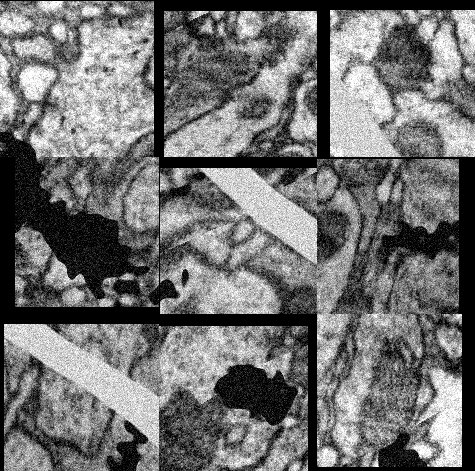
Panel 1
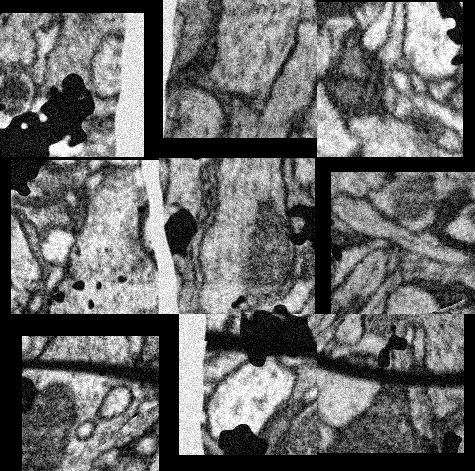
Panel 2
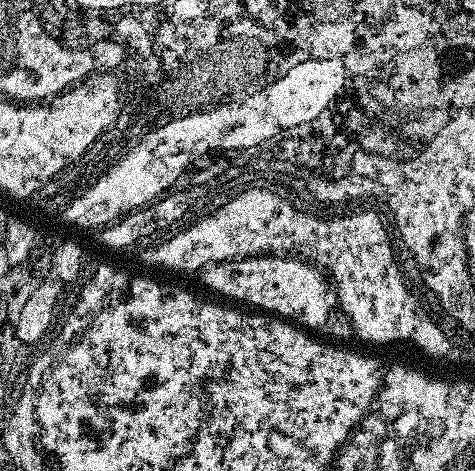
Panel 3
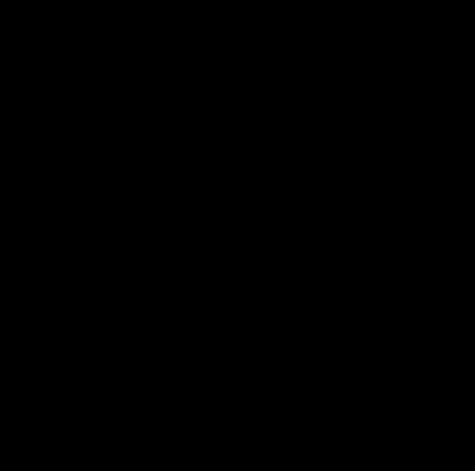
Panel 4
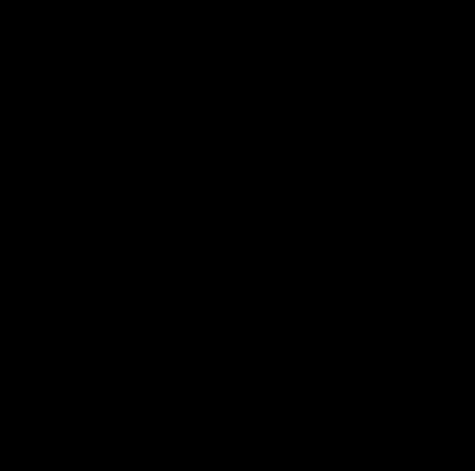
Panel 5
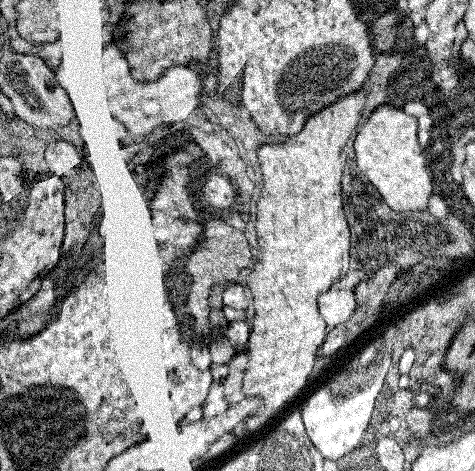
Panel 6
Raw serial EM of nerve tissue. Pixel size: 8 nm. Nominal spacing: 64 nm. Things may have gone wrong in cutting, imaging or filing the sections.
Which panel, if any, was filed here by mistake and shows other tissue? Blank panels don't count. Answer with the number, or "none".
3

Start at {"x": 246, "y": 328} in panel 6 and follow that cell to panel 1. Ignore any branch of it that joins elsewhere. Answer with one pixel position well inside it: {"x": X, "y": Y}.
{"x": 328, "y": 457}

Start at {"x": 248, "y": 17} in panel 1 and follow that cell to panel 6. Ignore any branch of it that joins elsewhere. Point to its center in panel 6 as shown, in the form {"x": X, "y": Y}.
{"x": 334, "y": 307}

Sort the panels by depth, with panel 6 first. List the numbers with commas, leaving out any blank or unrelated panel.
6, 2, 1

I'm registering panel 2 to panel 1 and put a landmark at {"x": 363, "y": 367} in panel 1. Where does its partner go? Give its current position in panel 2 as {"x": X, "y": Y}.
{"x": 232, "y": 211}

